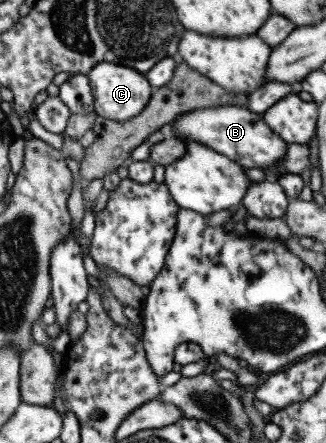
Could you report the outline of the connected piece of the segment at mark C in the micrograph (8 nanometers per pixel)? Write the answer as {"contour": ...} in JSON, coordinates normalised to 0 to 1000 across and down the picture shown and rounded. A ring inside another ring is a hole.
{"contour":[[[301,142],[273,165],[279,196],[288,205],[288,251],[298,262],[353,273],[390,273],[426,260],[454,235],[469,208],[466,192],[442,167],[399,151],[371,151],[353,142]]]}

